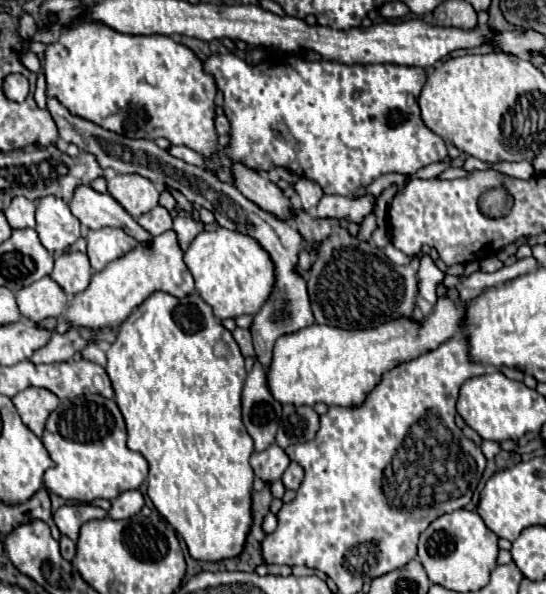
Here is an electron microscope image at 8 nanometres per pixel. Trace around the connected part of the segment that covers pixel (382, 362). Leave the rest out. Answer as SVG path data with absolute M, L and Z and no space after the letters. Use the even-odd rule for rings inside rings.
M439 296L433 312L423 322L417 322L413 316L401 316L369 330L343 330L321 324L307 326L275 342L273 364L267 372L269 390L281 404L313 406L323 402L343 408L361 406L389 370L425 352L437 350L443 342L465 330L465 318L465 298Z

